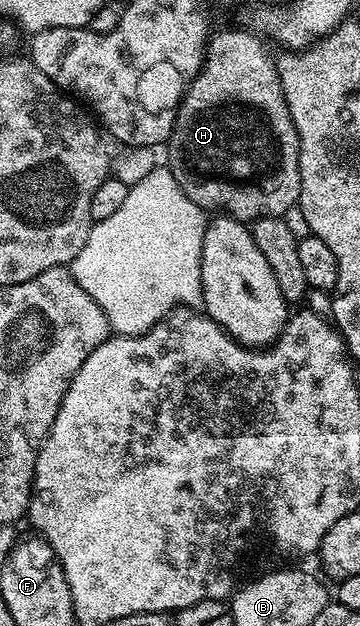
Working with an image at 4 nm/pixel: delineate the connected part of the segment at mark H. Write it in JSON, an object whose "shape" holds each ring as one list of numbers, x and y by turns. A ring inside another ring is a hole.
{"shape":[[245,29,211,34,204,64,187,82,188,90,176,109,176,117,171,118,172,134,166,142,166,166,177,179,178,187,201,209,216,209,212,211,251,223,259,217,278,217,287,214,287,209,297,208,300,200,300,136,286,107,273,54,268,54,263,45,265,42,255,32]]}

